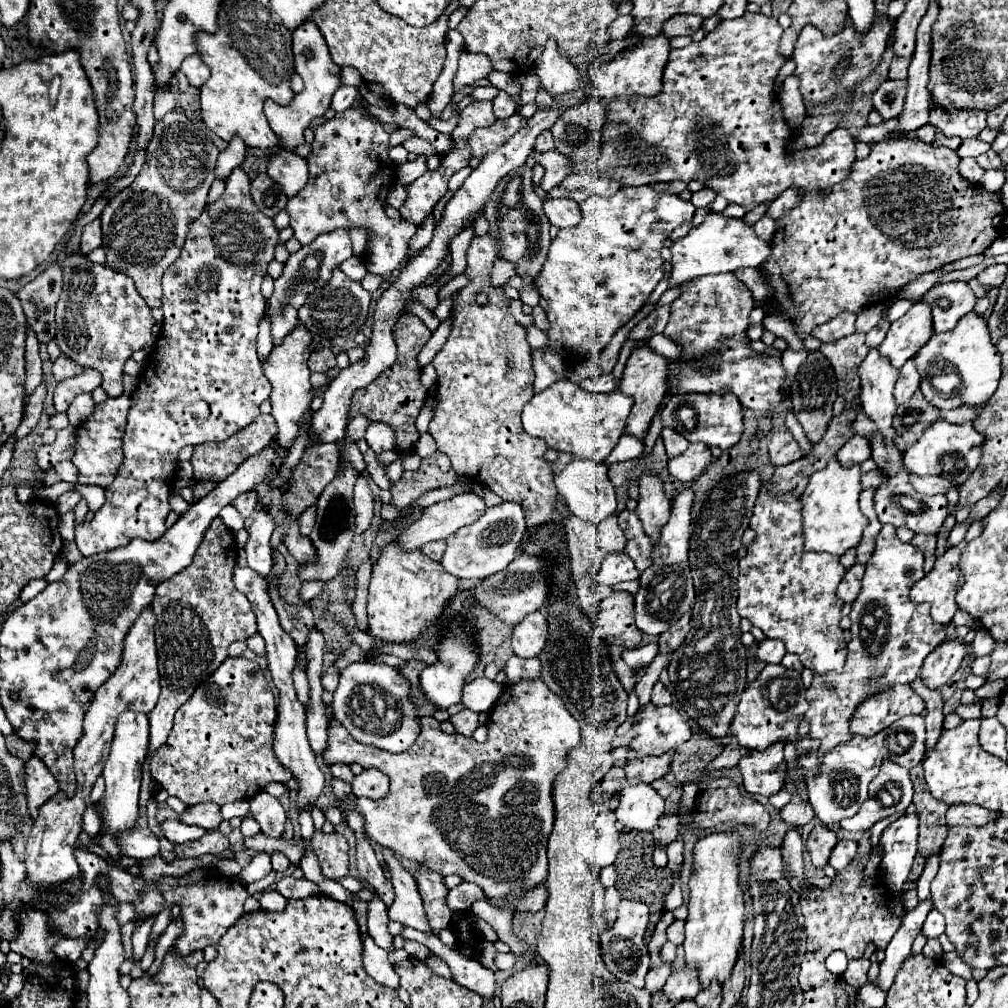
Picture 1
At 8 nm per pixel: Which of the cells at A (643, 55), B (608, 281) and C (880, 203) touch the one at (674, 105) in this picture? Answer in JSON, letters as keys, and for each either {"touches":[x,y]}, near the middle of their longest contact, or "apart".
{"A":{"touches":[646,96]},"B":{"touches":[634,186]},"C":{"touches":[834,184]}}

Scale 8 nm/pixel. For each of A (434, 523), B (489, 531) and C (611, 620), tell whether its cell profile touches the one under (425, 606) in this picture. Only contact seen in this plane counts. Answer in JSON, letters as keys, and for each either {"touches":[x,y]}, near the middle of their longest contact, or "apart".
{"A":{"touches":[405,551]},"B":{"touches":[448,572]},"C":"apart"}

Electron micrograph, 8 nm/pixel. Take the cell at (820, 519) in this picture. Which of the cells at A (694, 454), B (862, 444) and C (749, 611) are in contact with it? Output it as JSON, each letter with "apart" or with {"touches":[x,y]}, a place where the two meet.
{"A":"apart","B":{"touches":[845,466]},"C":{"touches":[803,537]}}

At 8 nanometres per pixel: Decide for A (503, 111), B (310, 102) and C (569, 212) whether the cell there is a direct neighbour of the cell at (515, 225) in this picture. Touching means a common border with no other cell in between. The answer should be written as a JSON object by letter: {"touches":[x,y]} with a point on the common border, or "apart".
{"A":"apart","B":"apart","C":{"touches":[545,214]}}

